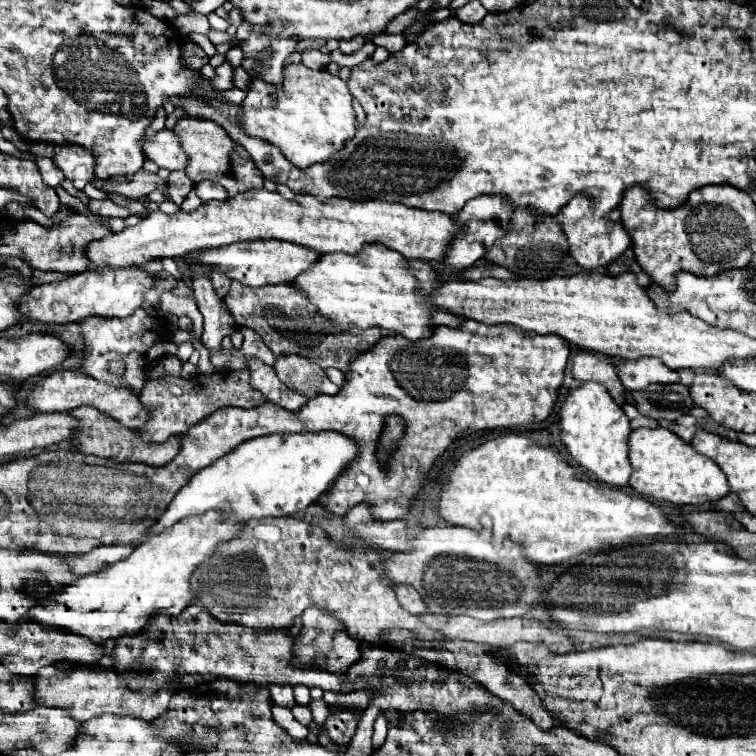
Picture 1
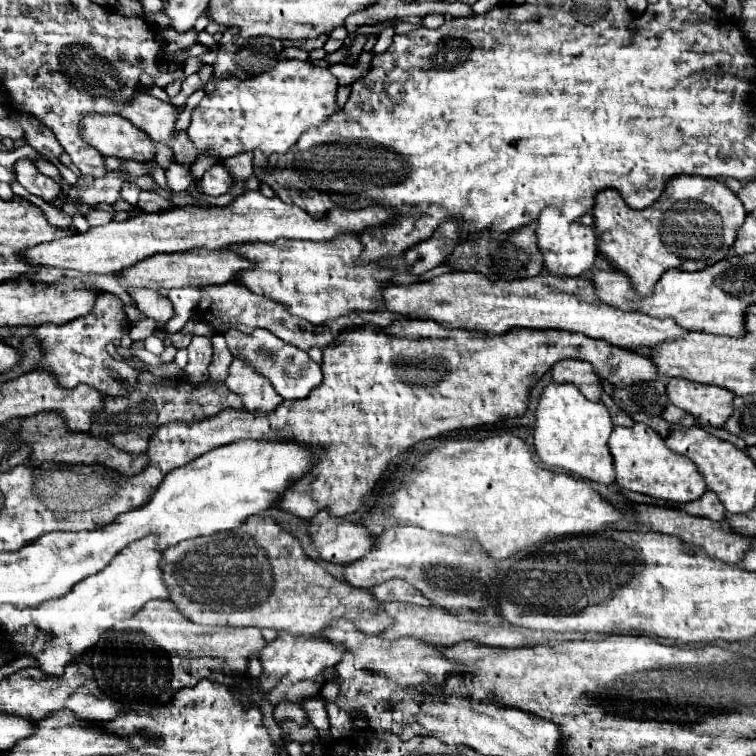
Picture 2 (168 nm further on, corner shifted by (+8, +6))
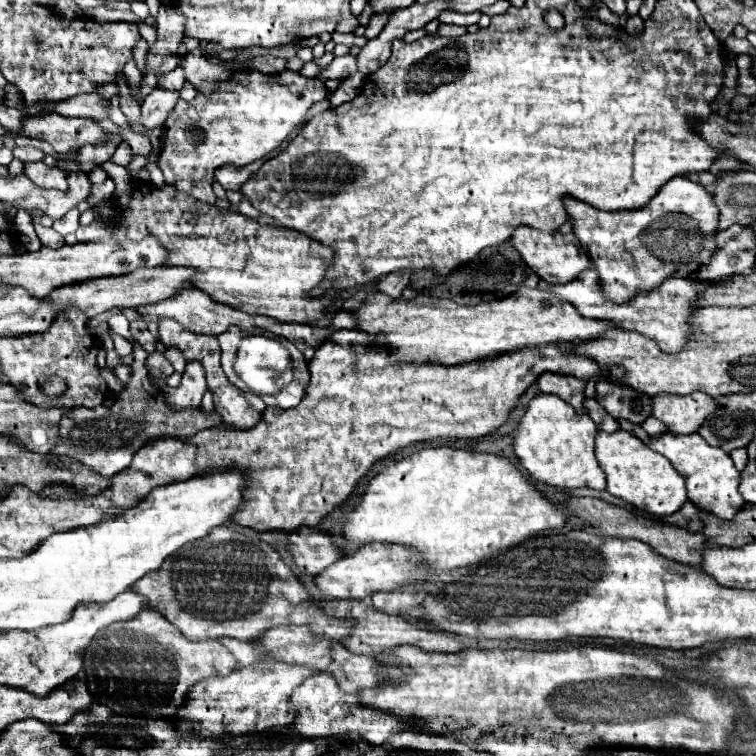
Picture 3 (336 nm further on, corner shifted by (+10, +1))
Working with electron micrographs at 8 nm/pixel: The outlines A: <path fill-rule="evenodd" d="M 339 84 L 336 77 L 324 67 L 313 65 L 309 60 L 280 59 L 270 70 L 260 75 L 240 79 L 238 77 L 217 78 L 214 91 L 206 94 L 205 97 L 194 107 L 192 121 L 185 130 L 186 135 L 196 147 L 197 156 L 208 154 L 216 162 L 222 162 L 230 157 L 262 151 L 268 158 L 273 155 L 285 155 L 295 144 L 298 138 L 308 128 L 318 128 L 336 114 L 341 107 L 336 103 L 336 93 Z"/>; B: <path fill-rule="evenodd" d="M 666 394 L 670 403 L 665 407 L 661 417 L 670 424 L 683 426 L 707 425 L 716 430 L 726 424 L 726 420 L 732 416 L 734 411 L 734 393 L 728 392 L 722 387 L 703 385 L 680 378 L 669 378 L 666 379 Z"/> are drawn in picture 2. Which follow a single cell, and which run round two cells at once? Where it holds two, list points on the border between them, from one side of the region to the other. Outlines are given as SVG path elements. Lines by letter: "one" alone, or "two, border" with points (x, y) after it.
A: one
B: two, border (670, 403), (687, 412), (696, 423)

